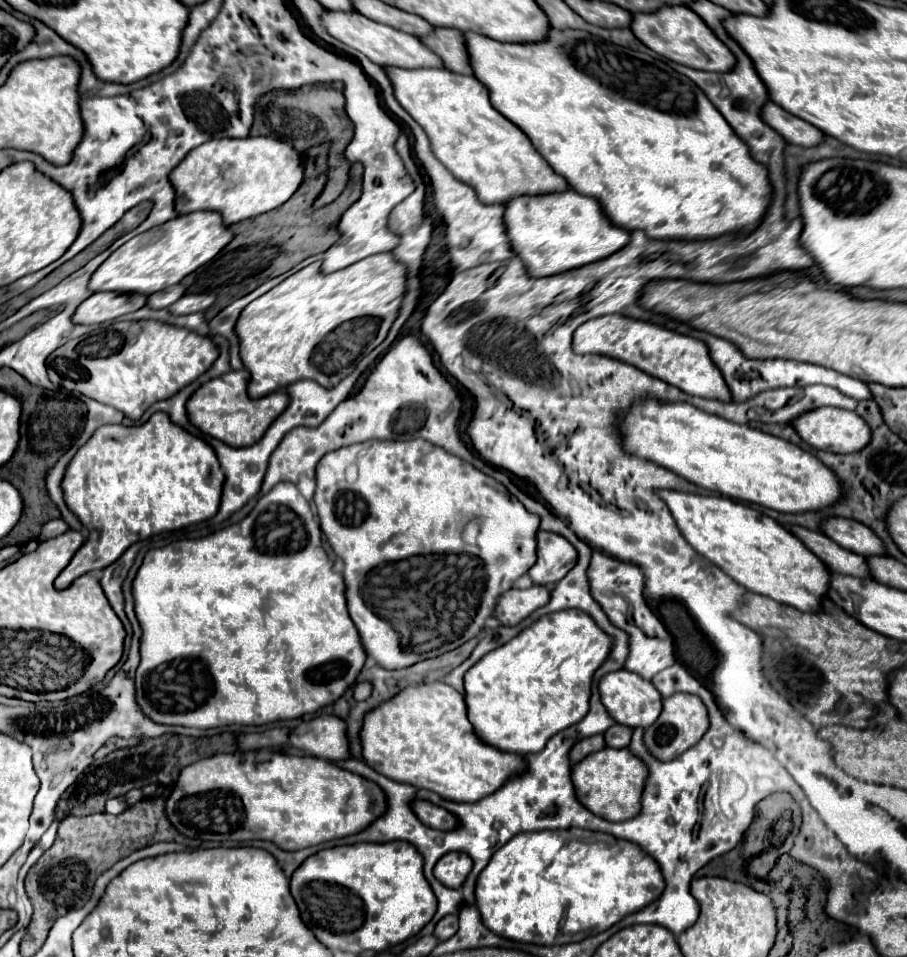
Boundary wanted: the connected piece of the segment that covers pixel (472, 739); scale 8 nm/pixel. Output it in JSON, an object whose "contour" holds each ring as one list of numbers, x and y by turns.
{"contour":[[432,682,422,686,410,686,390,698,388,702,380,704,372,712,366,714,364,726,360,732,362,738,362,756,368,766,372,766,376,772,384,774,390,780,412,784,416,788,424,788,430,792,436,792,442,798,454,800,454,802,476,802,498,788,506,784,512,776,520,776,526,772,526,762,522,756,514,752,502,752,498,748,492,748,490,744,482,742,478,734,474,732,474,726,470,724,466,716,466,702,464,694,456,692,452,686,444,682]]}

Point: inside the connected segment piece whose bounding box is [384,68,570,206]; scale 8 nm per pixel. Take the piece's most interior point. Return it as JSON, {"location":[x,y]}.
{"location":[468,135]}

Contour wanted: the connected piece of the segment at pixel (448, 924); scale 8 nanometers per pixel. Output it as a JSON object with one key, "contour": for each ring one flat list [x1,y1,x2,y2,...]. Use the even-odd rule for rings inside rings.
{"contour":[[448,914,444,916,438,924,436,924,436,930,434,934,440,938,440,940,448,940,450,936,454,936,458,930,458,916,456,914]]}

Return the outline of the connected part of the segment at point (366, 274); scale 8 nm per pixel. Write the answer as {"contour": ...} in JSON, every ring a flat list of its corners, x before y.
{"contour":[[392,252,368,256,332,274,322,274,318,264,320,262,306,266,274,286,270,292,256,298,248,308,244,308,240,320,236,322,240,356,252,374,248,384,248,394,252,398,262,398,300,378,308,378,324,388,332,388,336,384,336,376,338,382,348,376,356,364,386,338,392,322,398,316,402,298,406,296,406,264,398,262]]}

